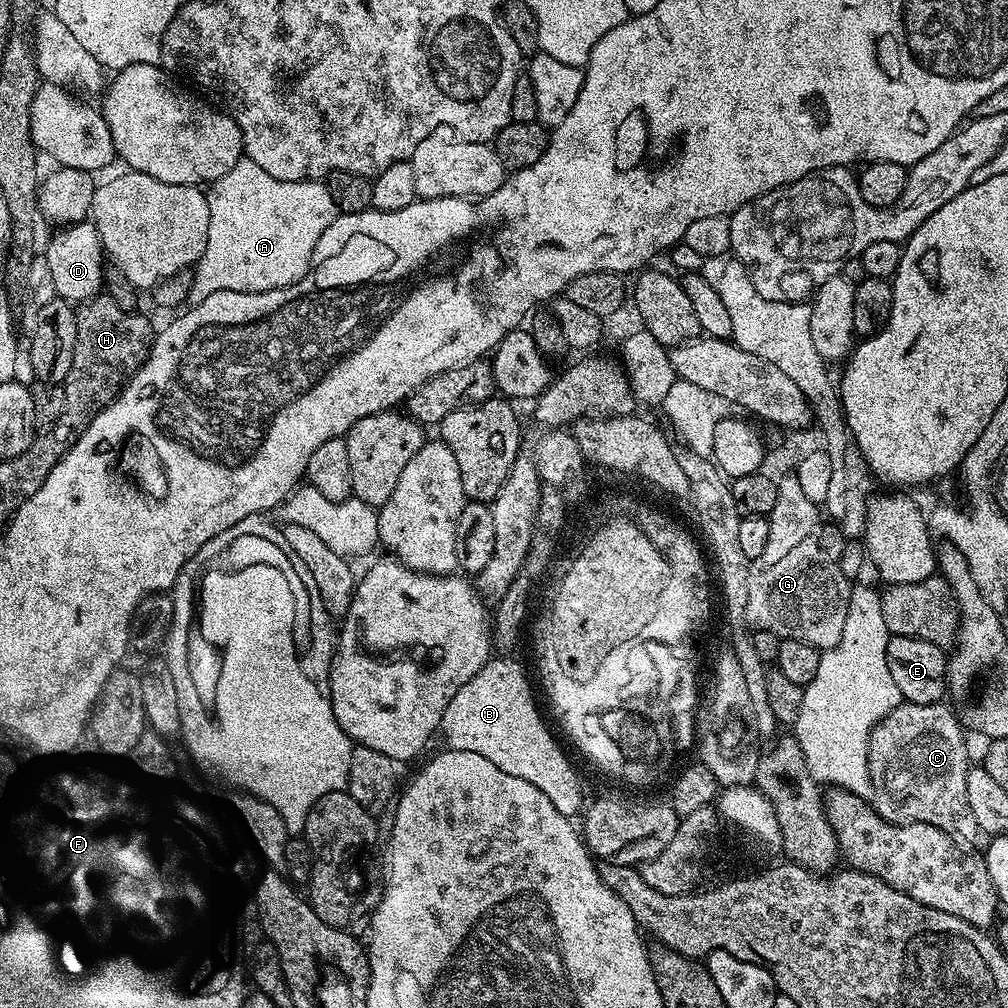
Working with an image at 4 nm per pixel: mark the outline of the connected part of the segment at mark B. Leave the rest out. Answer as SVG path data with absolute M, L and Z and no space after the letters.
M488 660L486 666L466 682L450 698L439 731L451 750L470 750L470 754L482 754L482 758L494 762L498 770L514 774L514 778L526 778L534 782L550 802L554 802L558 814L569 818L585 807L586 792L580 788L580 776L572 769L566 753L552 737L550 729L540 717L528 672L516 660Z

